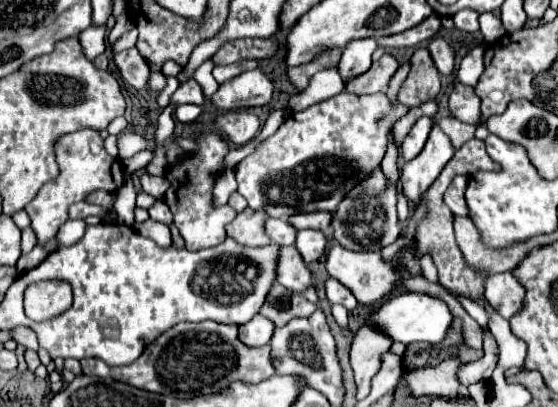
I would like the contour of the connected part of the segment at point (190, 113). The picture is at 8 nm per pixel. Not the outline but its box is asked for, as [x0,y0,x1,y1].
[175,104,201,124]

